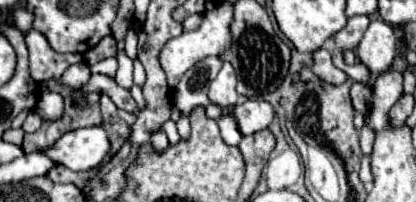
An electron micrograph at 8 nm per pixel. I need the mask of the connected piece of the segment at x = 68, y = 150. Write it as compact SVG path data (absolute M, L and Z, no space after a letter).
M102 126L66 132L52 148L46 150L46 154L56 160L56 164L64 164L70 170L98 168L108 152L110 140Z

